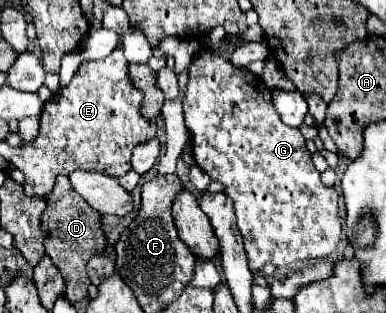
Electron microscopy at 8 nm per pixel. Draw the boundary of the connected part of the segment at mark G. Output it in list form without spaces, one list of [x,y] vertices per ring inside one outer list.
[[[211,49],[197,53],[187,65],[187,73],[189,81],[183,99],[183,111],[191,137],[191,153],[195,163],[213,181],[223,183],[225,193],[233,199],[237,227],[245,239],[249,269],[259,273],[267,261],[271,261],[275,267],[287,267],[331,255],[337,249],[341,235],[337,205],[339,193],[335,187],[321,183],[321,173],[311,163],[311,153],[305,147],[305,137],[301,131],[285,125],[279,119],[271,103],[271,89],[267,89],[267,85],[251,71],[231,65]]]

